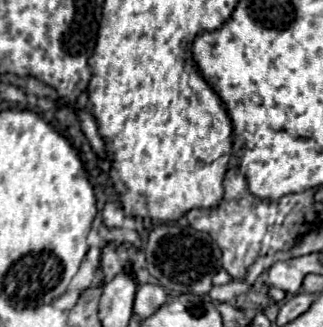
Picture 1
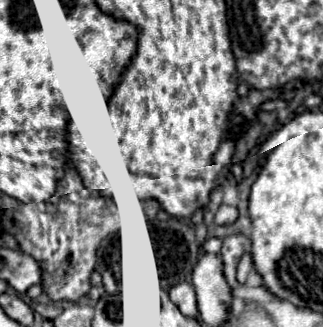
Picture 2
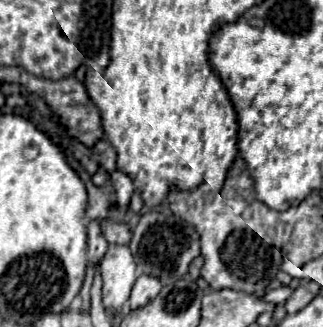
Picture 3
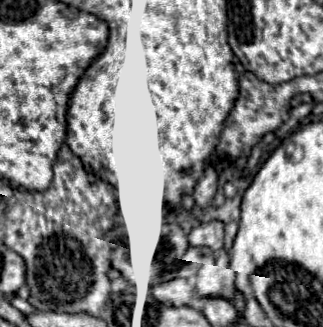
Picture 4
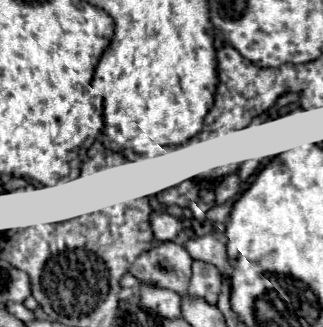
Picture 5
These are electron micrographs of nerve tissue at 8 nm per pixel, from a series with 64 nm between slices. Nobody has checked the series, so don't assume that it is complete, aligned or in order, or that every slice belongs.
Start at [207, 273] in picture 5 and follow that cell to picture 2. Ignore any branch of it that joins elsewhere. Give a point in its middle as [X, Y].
[208, 276]

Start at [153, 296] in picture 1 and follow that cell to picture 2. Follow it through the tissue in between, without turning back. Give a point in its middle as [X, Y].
[183, 295]

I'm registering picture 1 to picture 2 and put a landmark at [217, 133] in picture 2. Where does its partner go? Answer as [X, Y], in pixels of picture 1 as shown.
[108, 135]

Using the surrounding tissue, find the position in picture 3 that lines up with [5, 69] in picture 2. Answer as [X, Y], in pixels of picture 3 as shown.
[306, 69]

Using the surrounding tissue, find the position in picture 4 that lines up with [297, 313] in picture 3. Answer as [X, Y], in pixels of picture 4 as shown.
[16, 326]

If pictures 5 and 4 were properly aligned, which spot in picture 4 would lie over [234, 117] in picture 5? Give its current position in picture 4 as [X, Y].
[253, 130]

